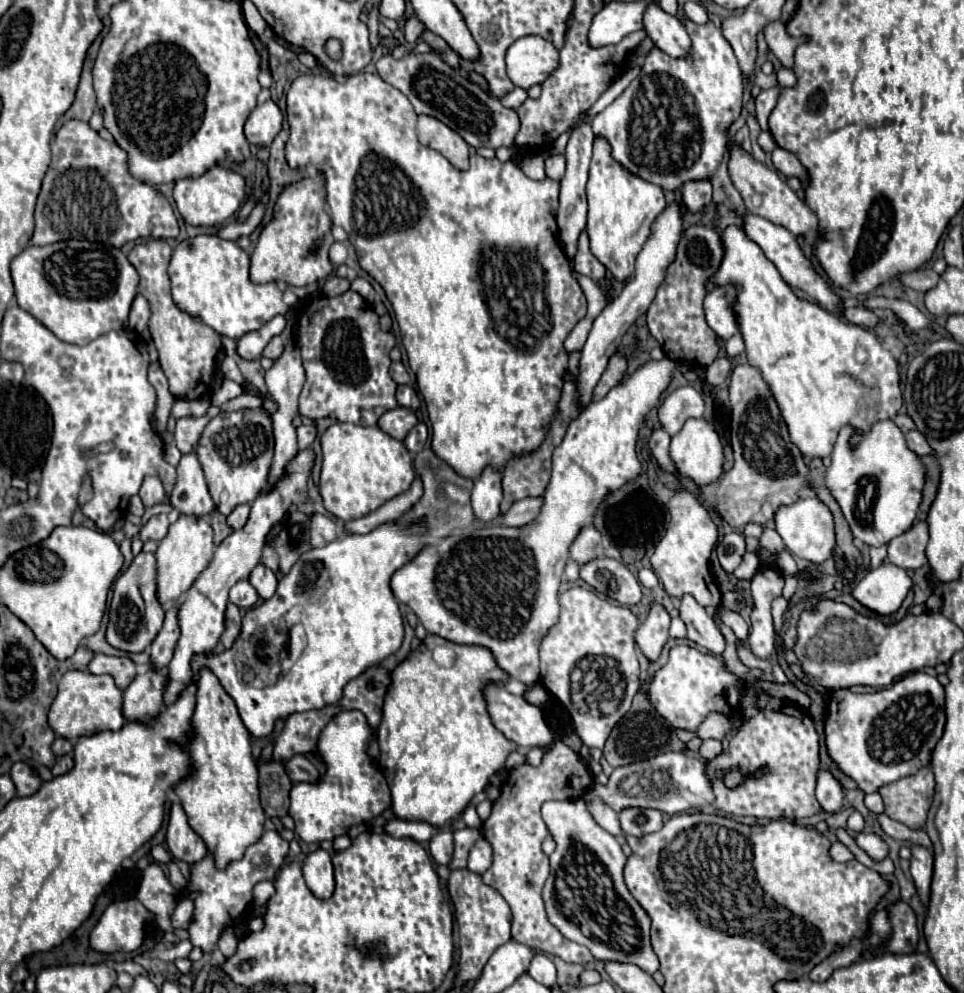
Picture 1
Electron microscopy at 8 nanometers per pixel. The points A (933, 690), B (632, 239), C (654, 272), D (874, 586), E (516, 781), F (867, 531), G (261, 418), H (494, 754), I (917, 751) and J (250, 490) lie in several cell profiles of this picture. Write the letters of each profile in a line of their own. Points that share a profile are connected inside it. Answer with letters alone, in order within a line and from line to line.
A I
B
C
D
E
F
G J
H

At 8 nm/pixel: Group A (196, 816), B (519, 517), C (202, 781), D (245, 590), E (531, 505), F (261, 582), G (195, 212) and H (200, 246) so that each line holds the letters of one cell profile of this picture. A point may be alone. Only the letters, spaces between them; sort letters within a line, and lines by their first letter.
A C
B E
D
F
G
H

